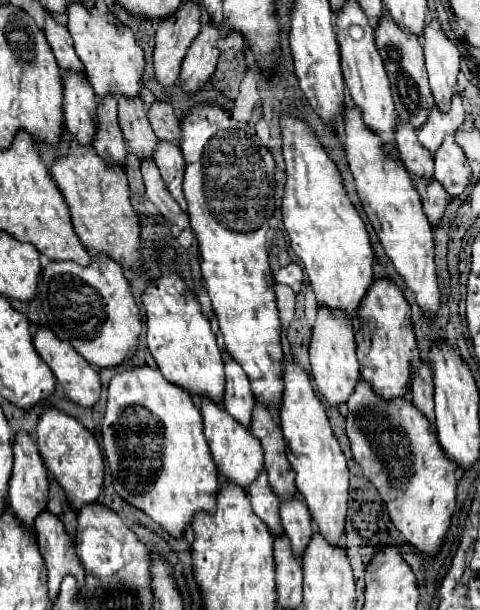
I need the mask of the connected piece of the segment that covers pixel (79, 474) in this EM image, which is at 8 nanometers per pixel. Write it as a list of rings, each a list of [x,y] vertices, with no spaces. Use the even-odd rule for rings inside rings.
[[[53,407],[41,409],[35,435],[39,443],[39,453],[47,465],[47,471],[65,489],[67,501],[71,503],[71,507],[79,509],[83,503],[97,501],[103,485],[103,457],[95,435],[85,425],[81,425],[75,417]]]

